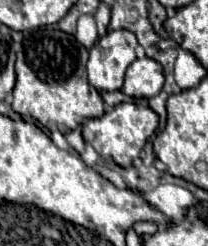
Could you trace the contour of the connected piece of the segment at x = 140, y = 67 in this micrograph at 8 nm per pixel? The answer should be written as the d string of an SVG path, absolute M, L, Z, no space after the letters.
M143 56L143 58L137 58L127 68L123 92L133 98L153 98L161 92L163 82L165 82L165 76L163 76L161 64Z

